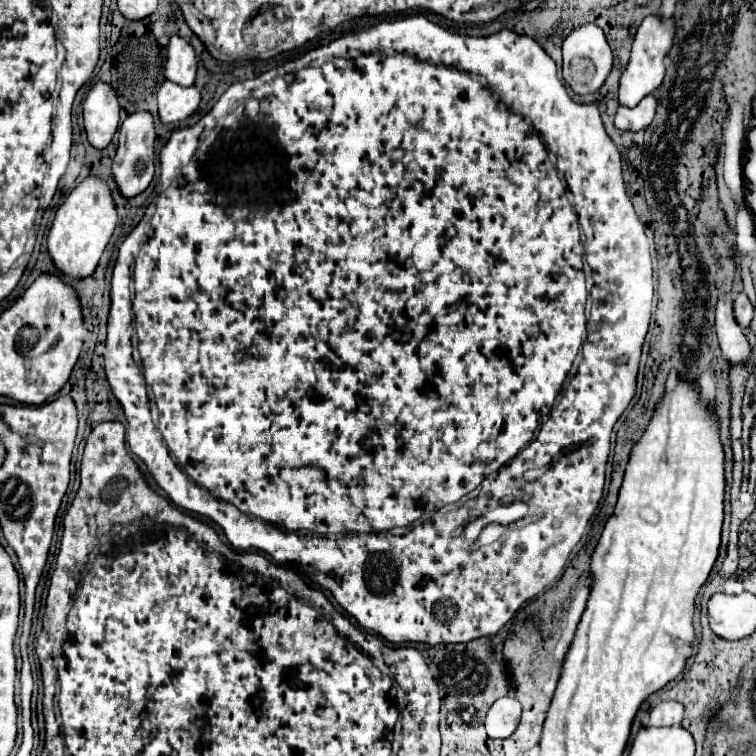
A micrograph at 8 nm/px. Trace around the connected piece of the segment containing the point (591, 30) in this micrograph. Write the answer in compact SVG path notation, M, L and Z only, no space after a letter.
M592 23L576 27L564 39L562 53L564 53L564 81L572 87L576 95L588 95L598 91L612 71L612 63L614 63L612 49L604 37L604 31Z

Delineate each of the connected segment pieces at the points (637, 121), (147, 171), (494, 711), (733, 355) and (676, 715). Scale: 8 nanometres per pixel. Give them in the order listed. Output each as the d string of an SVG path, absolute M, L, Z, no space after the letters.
M646 95L636 107L618 107L614 125L618 129L642 131L652 123L654 111L656 111L656 97L654 95Z
M136 111L126 117L120 127L120 145L114 157L112 175L124 197L134 197L142 193L154 177L154 147L156 147L156 125L150 111Z
M514 697L498 699L486 715L486 731L490 739L508 739L520 723L522 707Z
M722 295L716 307L716 333L724 357L732 365L744 365L752 359L752 345L744 335L744 329L732 315L732 297Z
M662 701L650 711L652 727L662 727L662 725L680 727L682 719L684 719L684 705L678 701Z

